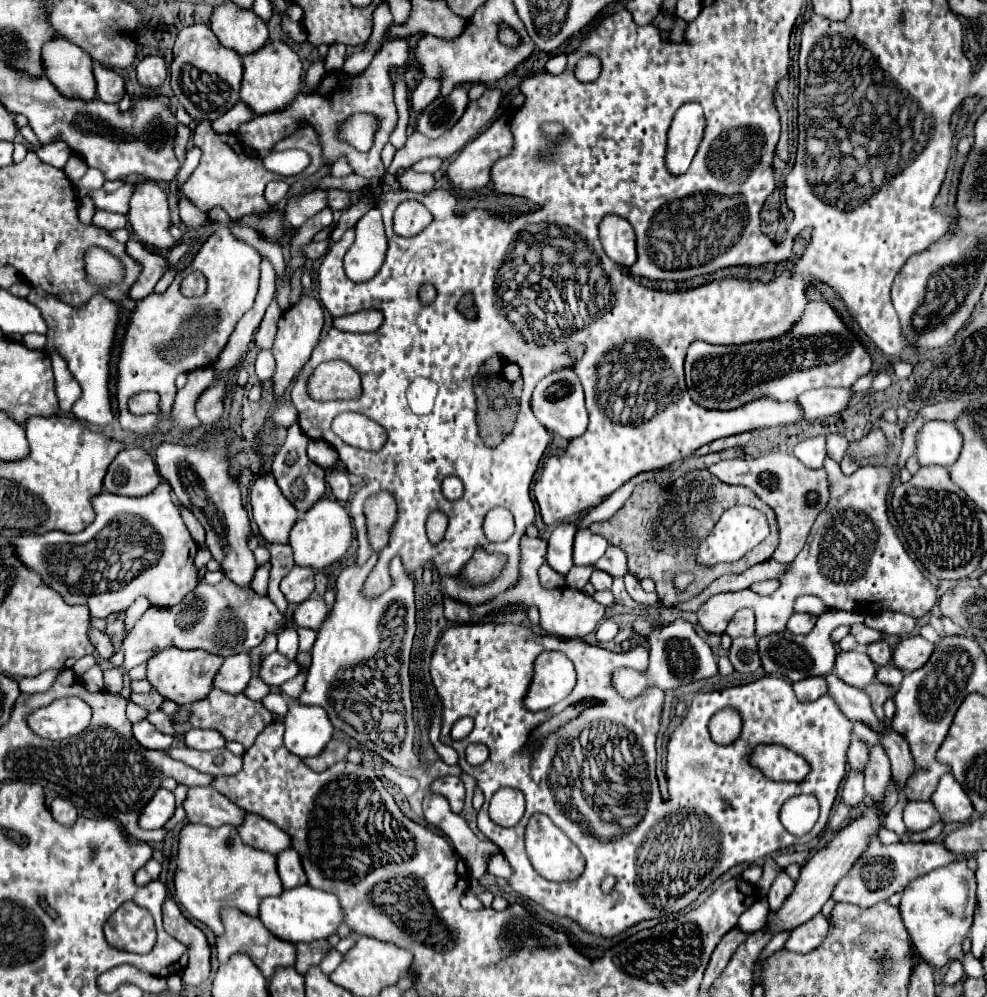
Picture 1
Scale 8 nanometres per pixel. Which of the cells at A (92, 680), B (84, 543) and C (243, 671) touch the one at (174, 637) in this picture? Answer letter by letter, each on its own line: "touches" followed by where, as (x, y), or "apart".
A: touches (103, 680)
B: touches (178, 602)
C: touches (236, 654)

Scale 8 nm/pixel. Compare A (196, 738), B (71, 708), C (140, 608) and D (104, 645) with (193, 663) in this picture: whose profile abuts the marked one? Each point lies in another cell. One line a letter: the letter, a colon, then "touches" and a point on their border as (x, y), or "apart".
A: apart
B: apart
C: apart
D: apart

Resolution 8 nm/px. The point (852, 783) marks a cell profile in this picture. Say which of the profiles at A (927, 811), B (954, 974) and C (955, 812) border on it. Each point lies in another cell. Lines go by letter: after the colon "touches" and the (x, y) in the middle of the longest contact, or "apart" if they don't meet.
A: apart
B: apart
C: apart

